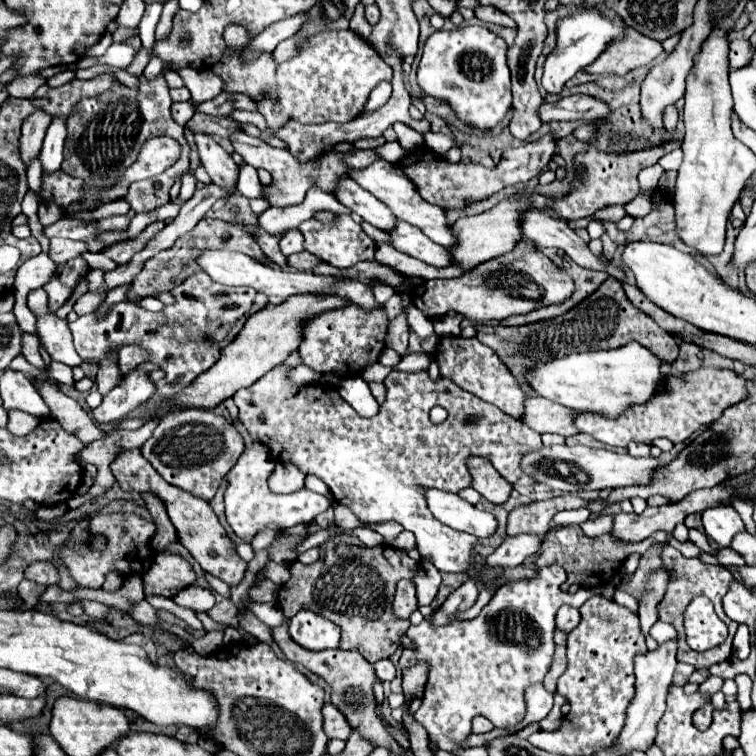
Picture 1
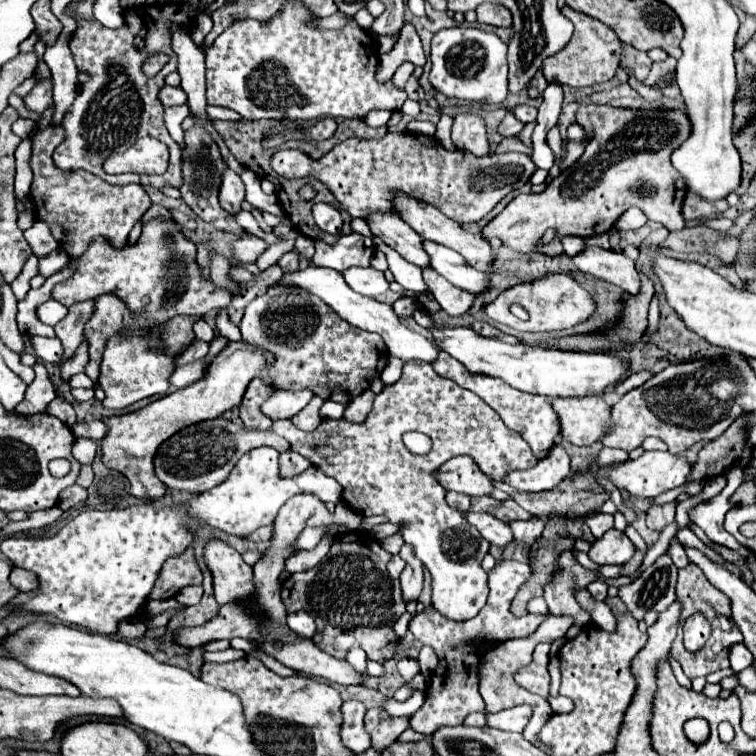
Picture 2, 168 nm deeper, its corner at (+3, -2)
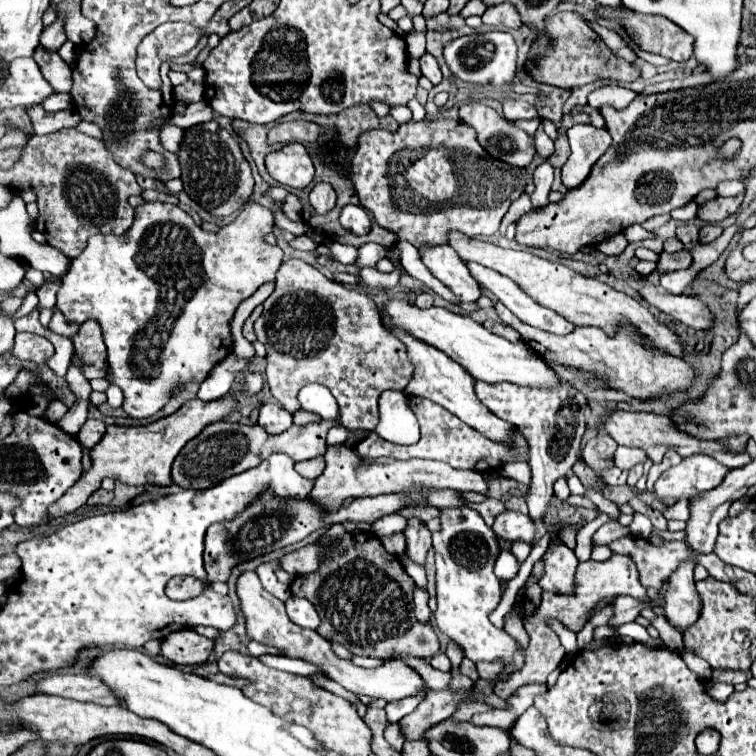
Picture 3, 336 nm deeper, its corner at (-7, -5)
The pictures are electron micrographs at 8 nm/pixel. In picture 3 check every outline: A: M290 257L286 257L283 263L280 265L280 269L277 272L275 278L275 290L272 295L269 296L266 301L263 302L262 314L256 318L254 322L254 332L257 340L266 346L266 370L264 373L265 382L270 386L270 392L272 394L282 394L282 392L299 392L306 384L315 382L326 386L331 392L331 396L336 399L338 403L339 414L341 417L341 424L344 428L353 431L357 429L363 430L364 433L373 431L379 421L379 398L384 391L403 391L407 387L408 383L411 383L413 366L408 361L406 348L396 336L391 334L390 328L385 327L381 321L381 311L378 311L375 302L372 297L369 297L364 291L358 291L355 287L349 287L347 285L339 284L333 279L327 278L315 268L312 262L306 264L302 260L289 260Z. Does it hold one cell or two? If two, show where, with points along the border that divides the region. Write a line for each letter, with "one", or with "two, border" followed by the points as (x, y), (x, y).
A: one

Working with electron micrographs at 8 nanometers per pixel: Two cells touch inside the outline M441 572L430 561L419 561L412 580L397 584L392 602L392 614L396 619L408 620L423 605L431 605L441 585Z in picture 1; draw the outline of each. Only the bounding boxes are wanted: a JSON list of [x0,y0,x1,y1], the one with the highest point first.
[[412,561,442,607],[392,580,418,620]]

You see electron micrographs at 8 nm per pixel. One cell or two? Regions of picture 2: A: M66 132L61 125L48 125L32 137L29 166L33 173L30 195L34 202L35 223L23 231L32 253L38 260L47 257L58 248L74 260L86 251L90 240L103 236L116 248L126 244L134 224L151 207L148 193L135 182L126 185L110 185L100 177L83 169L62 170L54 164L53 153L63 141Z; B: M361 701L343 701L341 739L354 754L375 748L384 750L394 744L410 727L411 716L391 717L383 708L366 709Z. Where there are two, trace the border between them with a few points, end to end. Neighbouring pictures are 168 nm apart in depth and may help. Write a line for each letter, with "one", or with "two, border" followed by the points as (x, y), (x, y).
A: two, border (35, 220), (43, 220), (47, 224), (59, 247)
B: two, border (367, 709), (364, 715), (364, 728), (370, 735), (371, 747)

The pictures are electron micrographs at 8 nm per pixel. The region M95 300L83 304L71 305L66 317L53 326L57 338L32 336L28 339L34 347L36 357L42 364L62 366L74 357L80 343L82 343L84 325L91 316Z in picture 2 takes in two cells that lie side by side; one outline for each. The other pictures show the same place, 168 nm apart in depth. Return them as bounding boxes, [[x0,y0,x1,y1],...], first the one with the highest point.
[[53,300,95,366],[26,336,63,366]]

